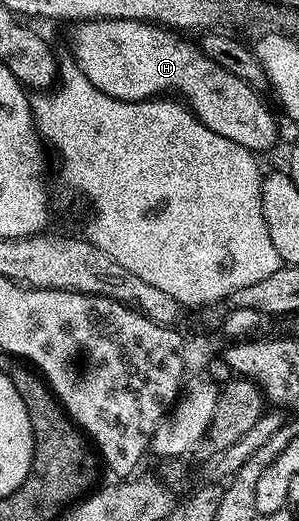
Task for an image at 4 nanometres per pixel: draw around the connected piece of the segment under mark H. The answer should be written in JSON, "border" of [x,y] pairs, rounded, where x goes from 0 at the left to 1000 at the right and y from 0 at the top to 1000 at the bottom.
{"border":[[[368,35],[268,38],[244,56],[247,65],[234,71],[244,123],[261,125],[294,159],[348,182],[391,194],[495,194],[505,186],[592,182],[622,207],[669,228],[669,236],[696,244],[696,251],[722,251],[722,259],[749,259],[749,267],[803,274],[803,282],[836,288],[839,296],[890,294],[926,274],[930,232],[876,196],[886,194],[880,180],[829,167],[816,152],[789,152],[789,144],[749,136],[749,129],[722,129],[722,121],[709,121],[709,113],[696,113],[696,106],[682,106],[645,77],[619,79],[605,61],[495,40]]]}

